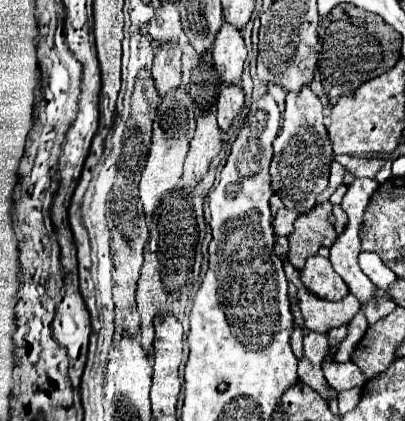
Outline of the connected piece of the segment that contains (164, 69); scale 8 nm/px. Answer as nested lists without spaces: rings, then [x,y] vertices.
[[[164,43],[156,51],[154,65],[152,65],[152,77],[156,81],[156,89],[158,89],[160,97],[180,85],[180,77],[182,77],[180,55],[182,55],[182,51],[180,51],[178,43]]]

